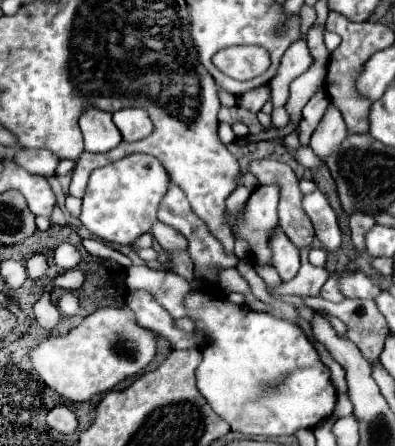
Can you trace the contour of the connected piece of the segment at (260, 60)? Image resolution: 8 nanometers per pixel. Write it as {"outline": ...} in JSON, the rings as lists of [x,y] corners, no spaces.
{"outline":[[[232,46],[214,56],[214,64],[234,80],[250,80],[270,66],[270,56],[260,46]]]}

